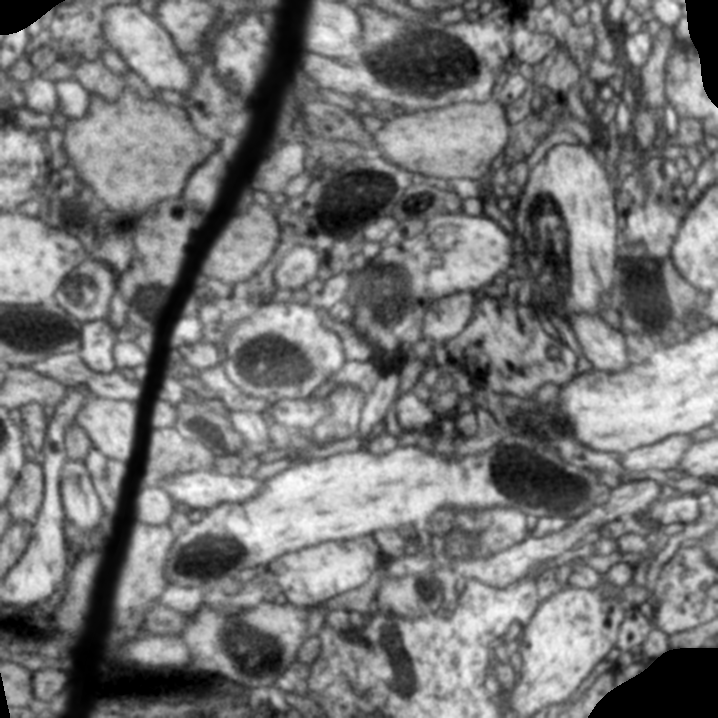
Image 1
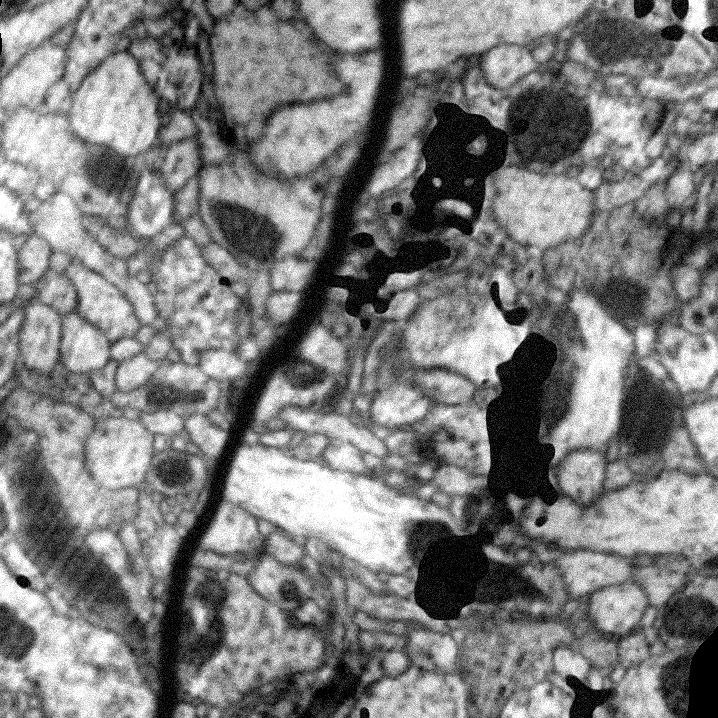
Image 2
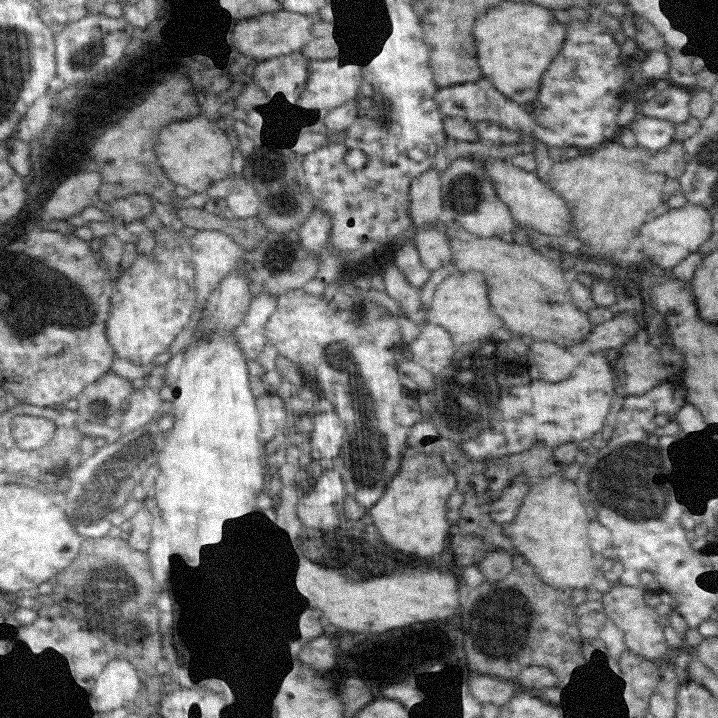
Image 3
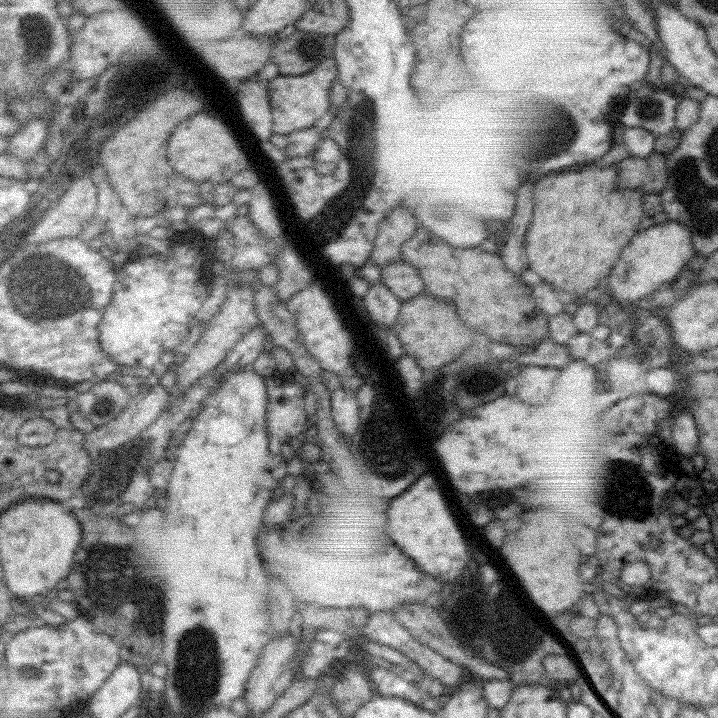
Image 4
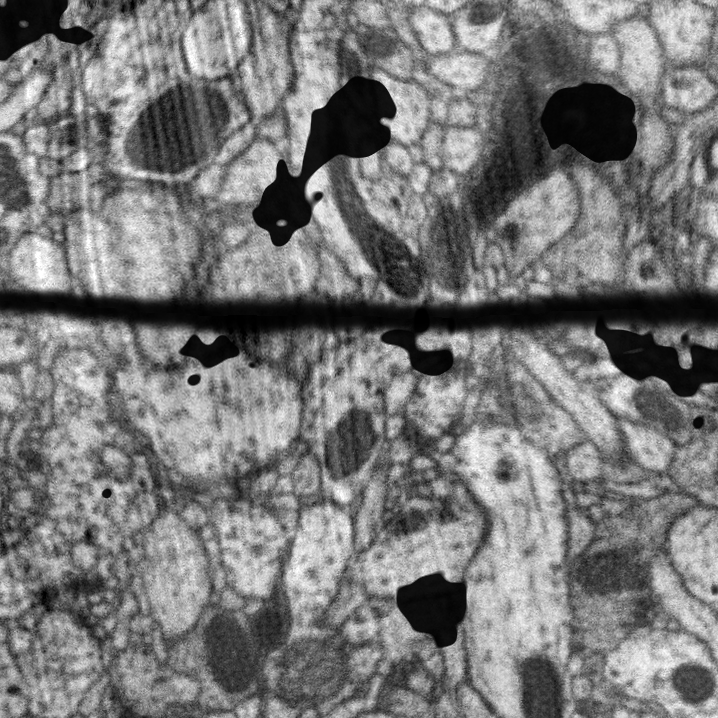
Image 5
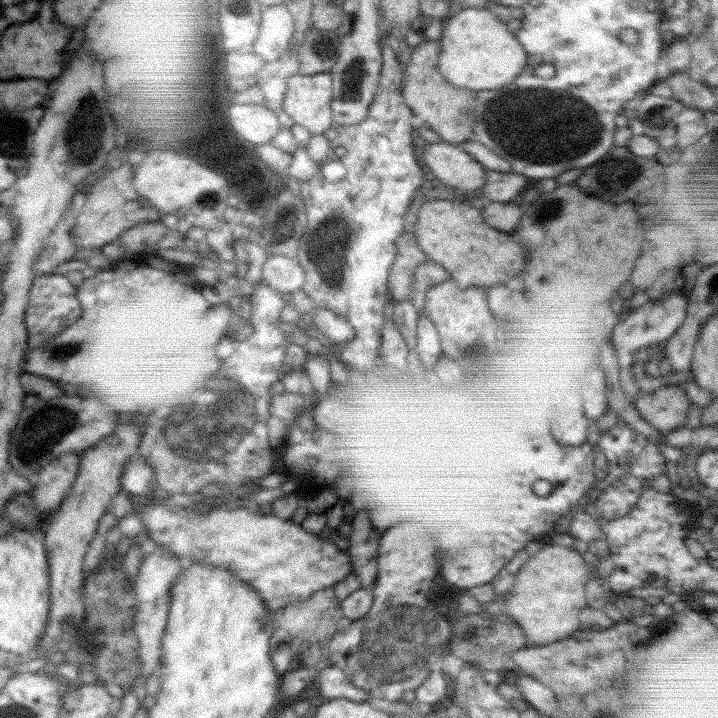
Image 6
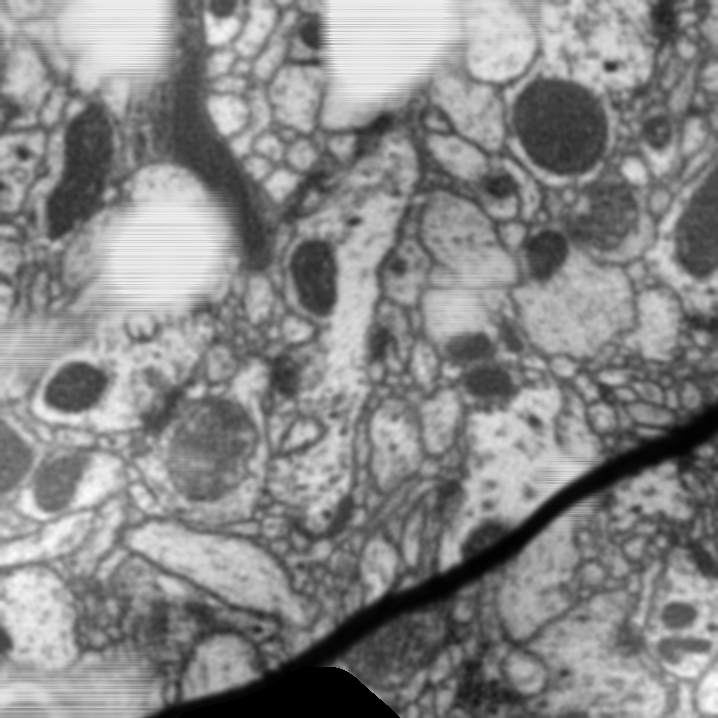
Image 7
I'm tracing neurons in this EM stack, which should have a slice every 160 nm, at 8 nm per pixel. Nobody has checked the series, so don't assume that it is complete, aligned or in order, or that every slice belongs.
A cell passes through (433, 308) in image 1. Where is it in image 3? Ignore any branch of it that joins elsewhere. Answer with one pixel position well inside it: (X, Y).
(329, 432)

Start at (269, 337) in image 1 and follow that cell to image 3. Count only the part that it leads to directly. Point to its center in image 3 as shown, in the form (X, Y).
(347, 356)

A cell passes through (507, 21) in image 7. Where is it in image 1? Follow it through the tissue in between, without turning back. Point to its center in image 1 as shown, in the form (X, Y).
(19, 259)

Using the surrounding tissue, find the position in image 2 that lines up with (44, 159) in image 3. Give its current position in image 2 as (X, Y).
(84, 596)

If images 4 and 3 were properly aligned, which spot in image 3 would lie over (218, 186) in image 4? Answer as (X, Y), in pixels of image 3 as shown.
(196, 202)

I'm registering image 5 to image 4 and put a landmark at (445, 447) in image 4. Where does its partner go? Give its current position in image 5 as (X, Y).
(269, 410)

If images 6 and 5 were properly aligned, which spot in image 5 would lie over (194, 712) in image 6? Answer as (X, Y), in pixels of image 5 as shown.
(537, 690)

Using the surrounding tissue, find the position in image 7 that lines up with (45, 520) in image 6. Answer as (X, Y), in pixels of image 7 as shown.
(67, 545)

